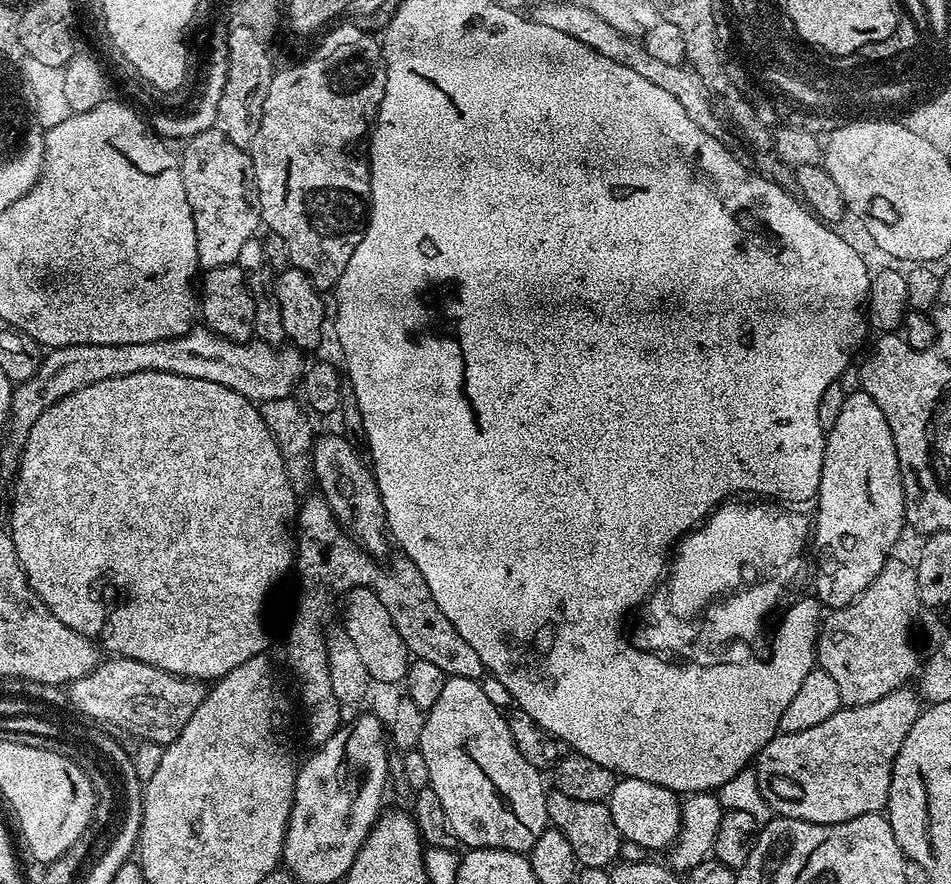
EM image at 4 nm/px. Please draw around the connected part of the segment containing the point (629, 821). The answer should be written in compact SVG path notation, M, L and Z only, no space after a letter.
M633 776L617 779L614 790L606 801L614 818L614 826L618 826L621 837L636 842L647 850L664 850L675 841L680 832L680 802L681 797L670 789Z

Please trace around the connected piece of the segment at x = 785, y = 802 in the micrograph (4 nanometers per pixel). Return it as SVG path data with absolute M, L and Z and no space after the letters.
M899 688L866 706L841 706L810 730L773 736L754 761L758 790L773 813L815 824L841 824L862 814L883 813L896 755L922 711L917 693L910 689Z

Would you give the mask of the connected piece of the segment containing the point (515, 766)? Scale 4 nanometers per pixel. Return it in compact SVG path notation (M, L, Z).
M447 677L437 701L427 709L419 749L430 770L430 786L442 801L442 810L446 810L446 818L450 818L450 826L461 845L468 844L464 846L469 849L505 848L521 854L532 851L534 842L549 827L546 787L540 781L541 773L522 758L510 734L507 715L482 694L479 680Z

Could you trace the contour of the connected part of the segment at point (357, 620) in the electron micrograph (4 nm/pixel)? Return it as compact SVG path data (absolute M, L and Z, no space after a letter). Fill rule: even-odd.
M367 586L349 588L344 604L344 628L343 635L354 642L358 655L368 671L369 681L380 684L398 685L405 679L410 663L410 653L404 644L402 634L398 634L398 626L394 618L390 618L390 610L382 606L378 594Z

